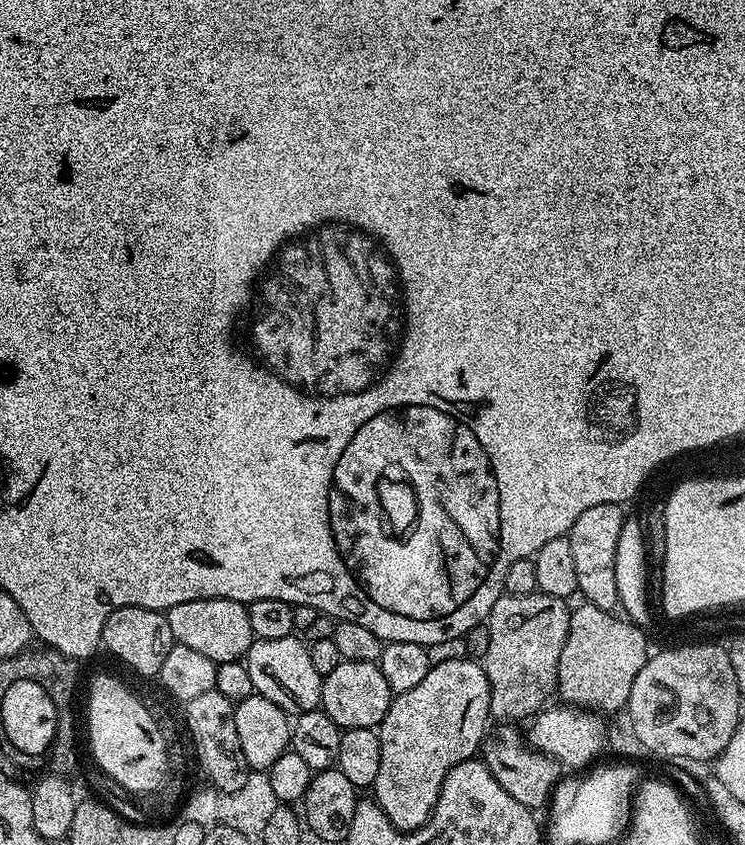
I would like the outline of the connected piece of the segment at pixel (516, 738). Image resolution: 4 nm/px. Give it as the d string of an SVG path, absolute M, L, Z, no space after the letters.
M502 724L499 725L496 732L495 730L485 739L482 745L482 759L484 764L494 774L495 780L500 786L516 802L520 802L522 805L527 806L533 810L540 810L549 803L551 793L554 791L557 783L562 778L562 766L559 761L556 761L550 756L545 755L543 752L538 752L534 748L530 747L525 740L522 732L518 732L515 725Z

